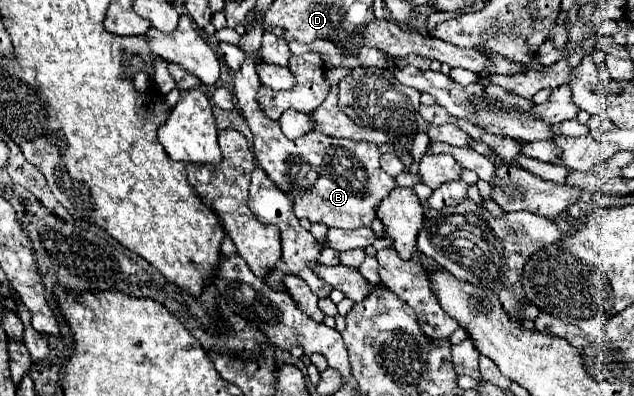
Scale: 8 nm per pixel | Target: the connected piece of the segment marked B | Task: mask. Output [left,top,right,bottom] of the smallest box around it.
[235,23,397,231]

